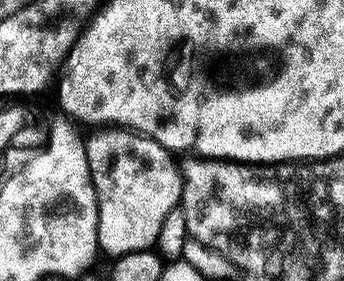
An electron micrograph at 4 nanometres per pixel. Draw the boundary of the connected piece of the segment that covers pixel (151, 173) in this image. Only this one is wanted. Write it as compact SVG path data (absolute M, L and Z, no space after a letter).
M104 126L93 132L96 133L87 137L84 149L96 191L99 251L109 252L109 257L112 258L131 252L147 252L155 245L158 230L162 230L162 222L166 222L166 214L170 214L170 210L179 205L184 185L181 169L172 161L175 160L173 153L149 136L141 136L139 132L119 126Z

